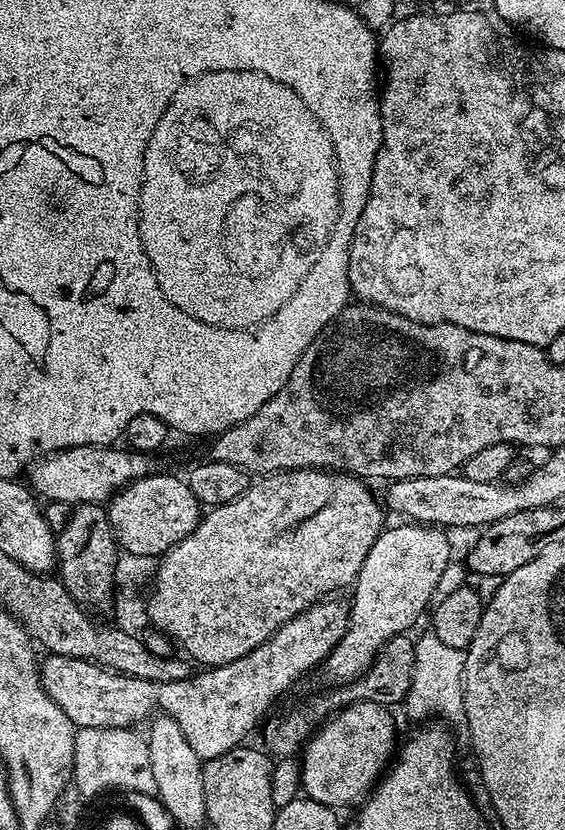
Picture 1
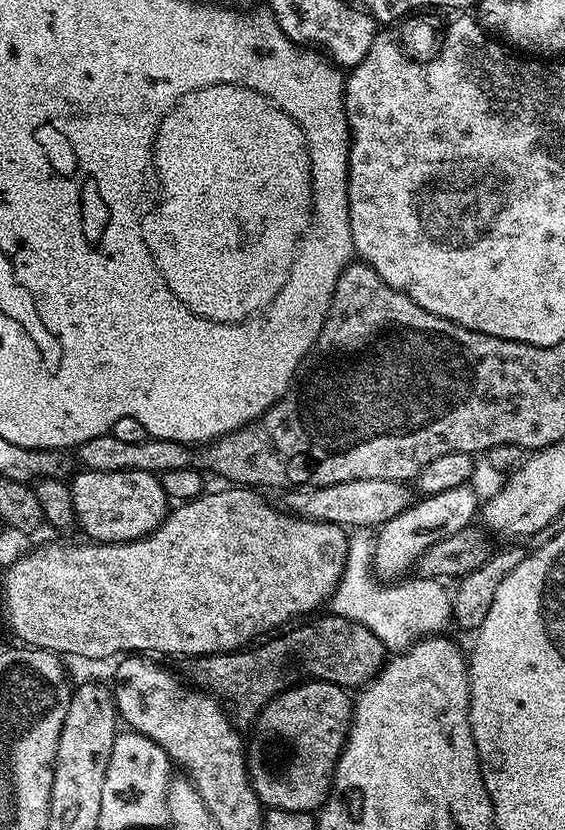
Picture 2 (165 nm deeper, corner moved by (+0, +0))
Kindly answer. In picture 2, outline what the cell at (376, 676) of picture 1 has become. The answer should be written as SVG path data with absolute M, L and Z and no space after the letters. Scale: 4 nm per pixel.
M325 614L321 620L316 620L313 624L295 628L288 630L293 632L285 631L280 634L285 636L280 636L277 640L265 639L260 642L265 644L257 643L255 646L248 646L235 652L189 659L185 663L188 665L185 666L183 675L199 685L203 691L223 701L236 727L248 730L255 725L260 711L278 693L284 691L284 671L288 668L288 655L291 652L300 655L300 660L311 679L325 680L345 690L363 688L378 675L386 663L386 649L378 634L370 634L366 626L350 622L350 618Z

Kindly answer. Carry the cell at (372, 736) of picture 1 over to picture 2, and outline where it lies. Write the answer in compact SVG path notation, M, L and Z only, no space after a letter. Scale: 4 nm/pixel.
M305 679L305 684L300 684L297 688L292 686L285 687L284 691L278 693L269 704L260 711L260 716L254 725L252 737L246 740L246 759L248 762L248 777L254 786L254 790L258 794L260 803L265 809L277 808L278 810L298 810L299 812L315 813L324 807L324 803L328 800L328 793L332 790L332 779L336 773L336 764L340 761L340 755L344 749L344 743L348 741L348 729L352 722L352 705L353 697L349 695L345 689L339 688L336 684L331 684L325 680Z

